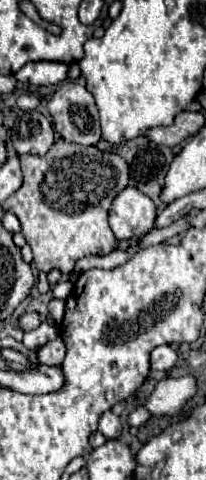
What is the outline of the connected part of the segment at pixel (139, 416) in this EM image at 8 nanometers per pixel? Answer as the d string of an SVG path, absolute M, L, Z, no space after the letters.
M137 406L129 415L130 426L139 427L151 417L149 411L144 406Z

